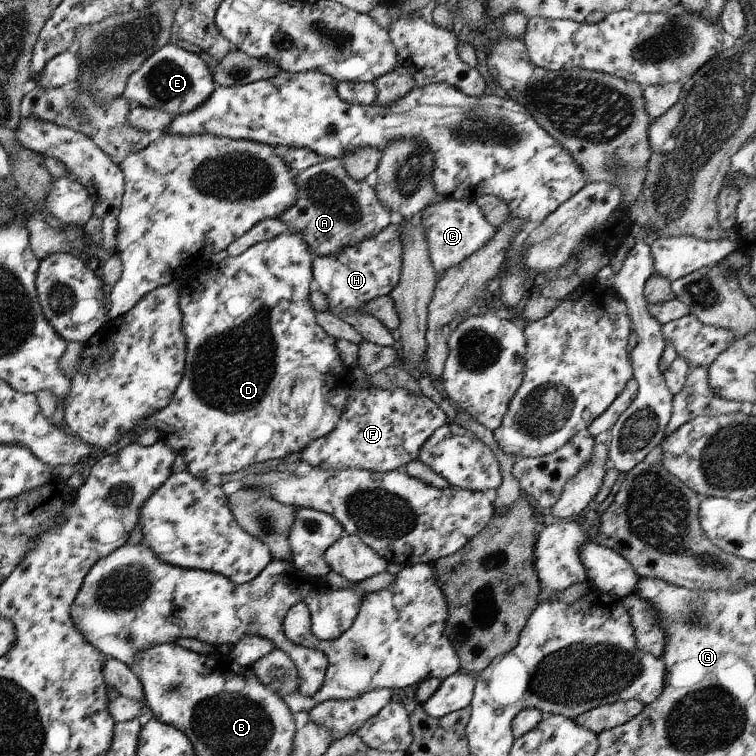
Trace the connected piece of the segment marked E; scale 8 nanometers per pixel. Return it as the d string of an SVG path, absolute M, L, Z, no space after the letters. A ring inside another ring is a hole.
M170 43L157 50L129 76L122 96L135 106L163 110L174 118L205 105L213 90L214 80L206 62L198 54L186 52L185 49L178 48L178 45Z

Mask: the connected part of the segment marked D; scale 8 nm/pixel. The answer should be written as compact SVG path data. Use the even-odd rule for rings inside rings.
M286 232L272 240L256 243L238 256L224 258L218 268L206 270L198 274L194 280L181 285L182 310L186 310L185 338L190 338L190 362L185 362L186 378L182 377L181 384L177 386L170 404L153 414L144 424L146 427L156 428L160 441L164 441L177 454L184 456L190 474L197 476L206 474L211 479L217 479L222 474L232 474L250 464L260 464L266 460L276 460L276 458L295 457L309 442L324 437L337 425L354 385L351 370L344 366L338 354L335 338L329 335L315 319L317 312L309 299L314 288L313 260L314 256L304 242L303 235L300 233L292 235Z

